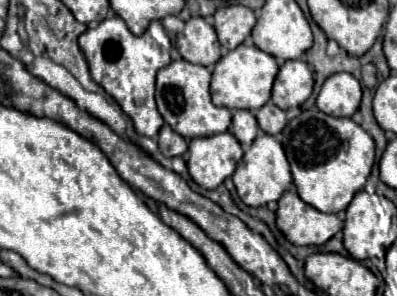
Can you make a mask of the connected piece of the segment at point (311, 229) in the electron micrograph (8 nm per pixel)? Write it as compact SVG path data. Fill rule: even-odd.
M288 190L278 200L276 226L298 246L320 246L336 236L344 222L336 214L324 214L304 200L294 190Z

